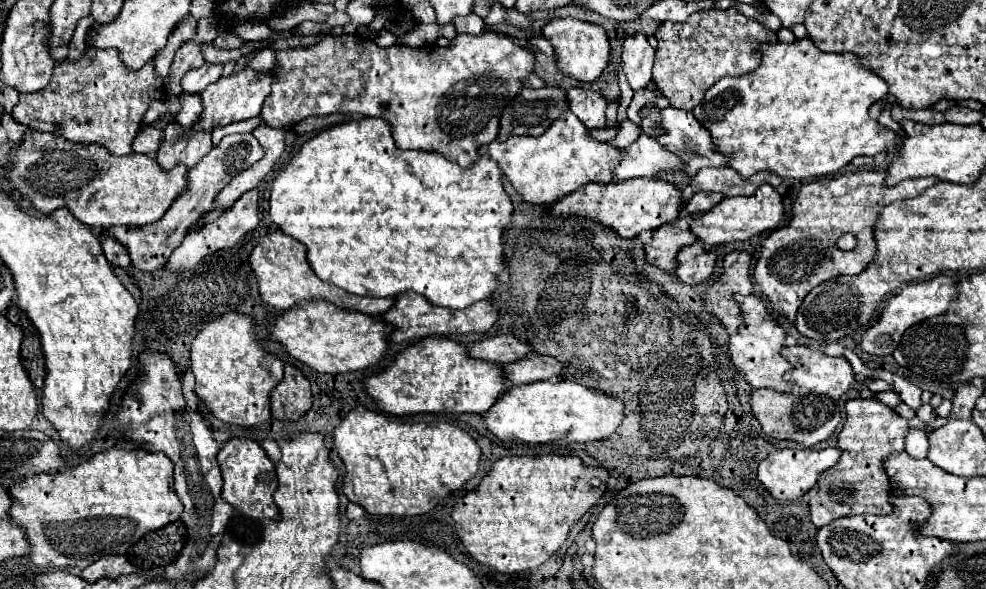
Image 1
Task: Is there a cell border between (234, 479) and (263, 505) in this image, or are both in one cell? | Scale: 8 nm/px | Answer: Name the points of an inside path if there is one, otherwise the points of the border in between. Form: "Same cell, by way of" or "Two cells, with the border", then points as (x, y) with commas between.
Same cell, by way of (244, 495), (253, 498), (261, 496)

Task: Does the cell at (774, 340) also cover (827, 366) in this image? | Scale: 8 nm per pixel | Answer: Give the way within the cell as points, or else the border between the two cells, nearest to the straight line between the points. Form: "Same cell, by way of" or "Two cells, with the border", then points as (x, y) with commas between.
Two cells, with the border (769, 389), (788, 393), (793, 388), (794, 382), (786, 380), (786, 374), (794, 369), (793, 365), (783, 357), (782, 352), (786, 347)

